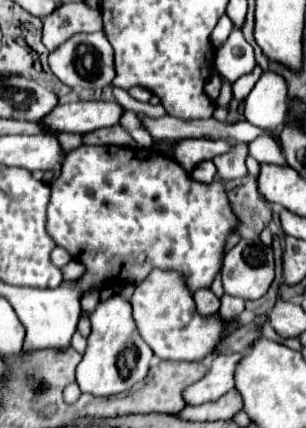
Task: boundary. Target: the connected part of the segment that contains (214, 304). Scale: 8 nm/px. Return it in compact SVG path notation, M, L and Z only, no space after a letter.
M200 290L194 294L194 302L196 302L196 312L204 318L214 316L220 308L220 300L212 294L212 290Z

